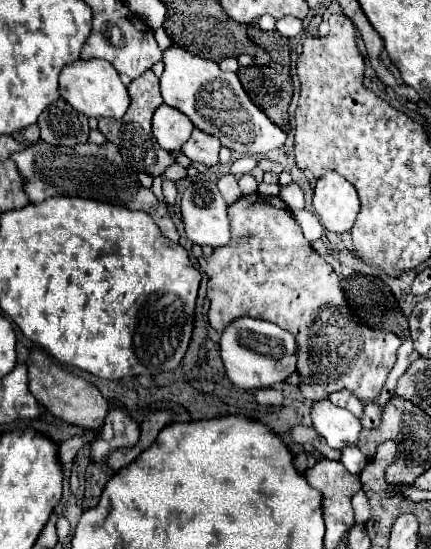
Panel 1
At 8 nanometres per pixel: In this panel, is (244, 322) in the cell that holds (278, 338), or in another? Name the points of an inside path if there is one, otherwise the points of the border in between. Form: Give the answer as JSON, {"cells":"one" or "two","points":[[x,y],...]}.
{"cells":"one","points":[[278,337]]}

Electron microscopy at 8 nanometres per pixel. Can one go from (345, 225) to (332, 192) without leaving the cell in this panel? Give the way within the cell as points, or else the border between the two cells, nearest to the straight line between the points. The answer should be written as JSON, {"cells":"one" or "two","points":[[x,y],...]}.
{"cells":"one","points":[[345,209]]}

